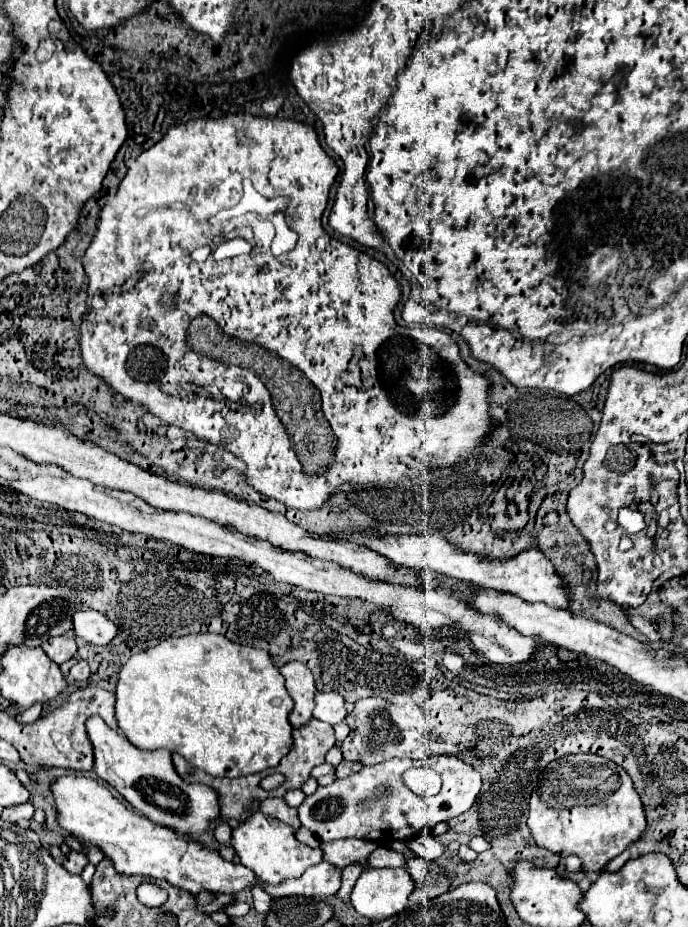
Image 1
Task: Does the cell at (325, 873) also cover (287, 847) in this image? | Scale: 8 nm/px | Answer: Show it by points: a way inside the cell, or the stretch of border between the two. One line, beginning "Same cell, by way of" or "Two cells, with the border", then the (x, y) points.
Two cells, with the border (263, 883), (278, 886), (278, 884), (284, 883), (289, 879), (300, 879), (304, 872), (308, 871), (308, 868), (317, 867), (318, 864), (324, 861)

